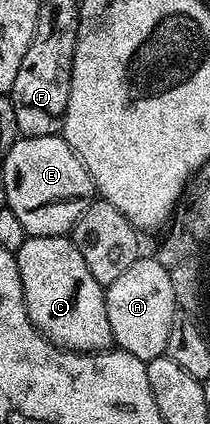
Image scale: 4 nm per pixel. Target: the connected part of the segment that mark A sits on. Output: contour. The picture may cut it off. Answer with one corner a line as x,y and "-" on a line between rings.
140,255
113,283
106,286
105,311
109,315
111,340
118,348
142,361
152,361
164,356
169,343
169,327
177,306
173,282
168,271
154,255

